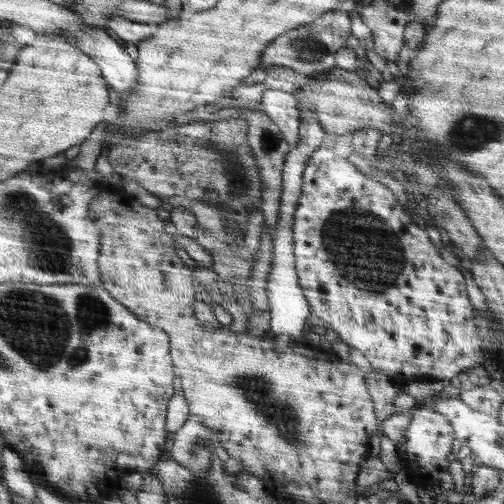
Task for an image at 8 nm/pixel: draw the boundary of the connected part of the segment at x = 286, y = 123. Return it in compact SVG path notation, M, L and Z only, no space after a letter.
M266 89L261 104L265 112L282 131L289 148L296 147L299 140L299 108L292 93L277 89Z

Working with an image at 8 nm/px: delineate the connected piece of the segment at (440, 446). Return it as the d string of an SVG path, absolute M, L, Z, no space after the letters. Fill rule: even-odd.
M416 405L404 434L404 442L399 447L396 446L400 460L405 464L403 469L409 474L412 482L418 489L434 490L436 497L443 492L447 496L454 492L454 480L448 474L448 454L452 452L454 432L446 415L440 414L430 406Z

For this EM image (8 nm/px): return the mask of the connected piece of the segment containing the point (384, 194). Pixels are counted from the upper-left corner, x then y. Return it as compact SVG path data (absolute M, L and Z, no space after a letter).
M316 148L312 156L306 162L304 174L302 174L301 195L298 208L296 208L296 220L292 225L294 241L295 271L298 274L299 286L303 289L313 314L322 318L324 322L330 324L330 329L337 332L342 340L350 347L356 347L370 362L372 368L379 373L384 373L389 378L408 376L411 378L422 378L426 380L452 380L454 376L472 369L474 365L484 362L482 354L483 339L480 338L476 326L474 326L474 310L470 306L470 300L466 296L466 284L460 269L452 268L448 262L444 262L438 254L438 250L432 246L428 236L424 234L422 228L412 224L412 220L406 216L402 204L396 204L394 194L380 182L374 182L370 178L364 178L362 172L358 172L354 165L346 159L336 156L330 150Z

